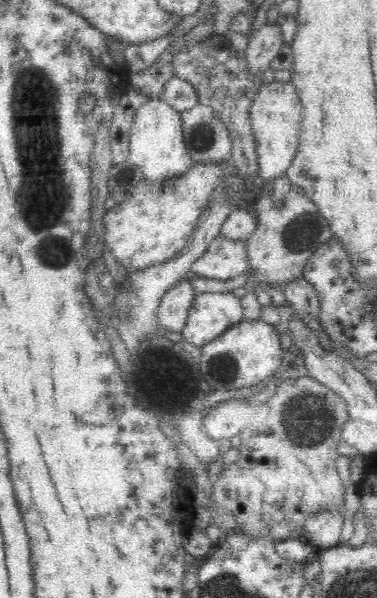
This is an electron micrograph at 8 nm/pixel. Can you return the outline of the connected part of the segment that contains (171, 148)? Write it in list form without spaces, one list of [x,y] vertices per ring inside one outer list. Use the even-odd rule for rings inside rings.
[[[158,98],[131,101],[118,136],[118,151],[140,168],[143,180],[164,181],[181,177],[194,164],[186,152],[182,112]]]

